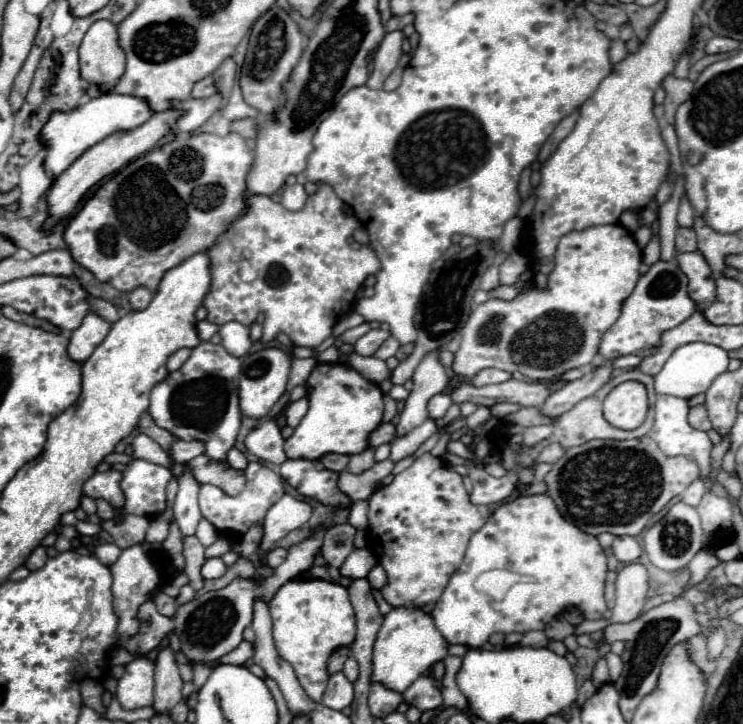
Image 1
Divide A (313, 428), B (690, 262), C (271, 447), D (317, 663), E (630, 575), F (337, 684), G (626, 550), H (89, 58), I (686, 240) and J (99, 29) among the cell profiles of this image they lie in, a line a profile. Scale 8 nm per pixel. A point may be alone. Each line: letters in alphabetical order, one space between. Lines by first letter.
A
B
C
D
E
F
G
H J
I

